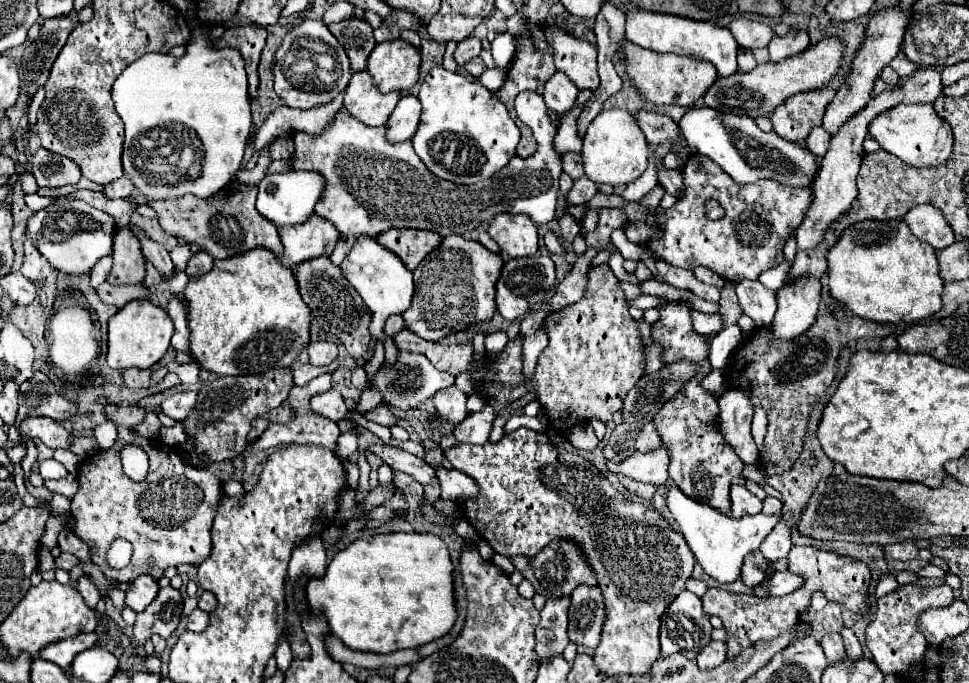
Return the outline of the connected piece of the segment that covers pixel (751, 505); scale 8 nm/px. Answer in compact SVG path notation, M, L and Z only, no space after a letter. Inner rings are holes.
M734 484L730 488L730 500L732 500L732 508L730 508L732 518L758 514L762 510L762 502L744 484Z

